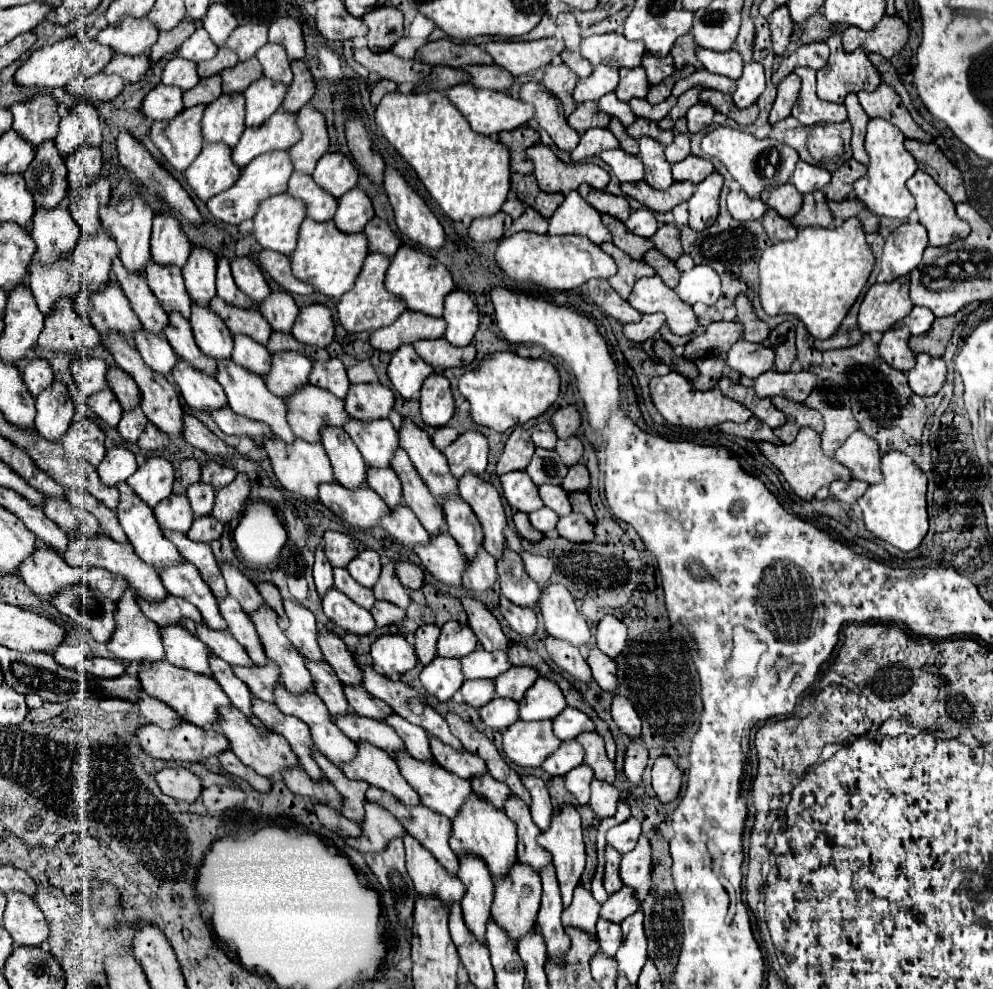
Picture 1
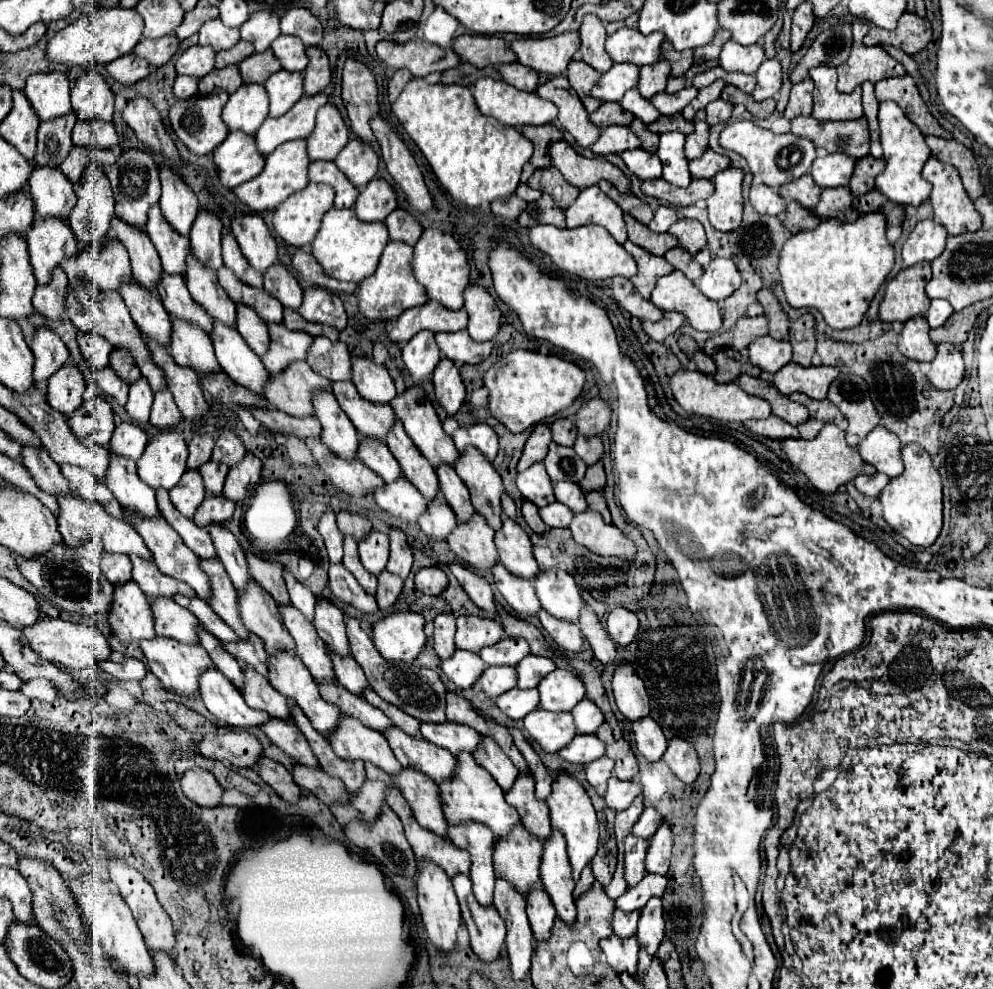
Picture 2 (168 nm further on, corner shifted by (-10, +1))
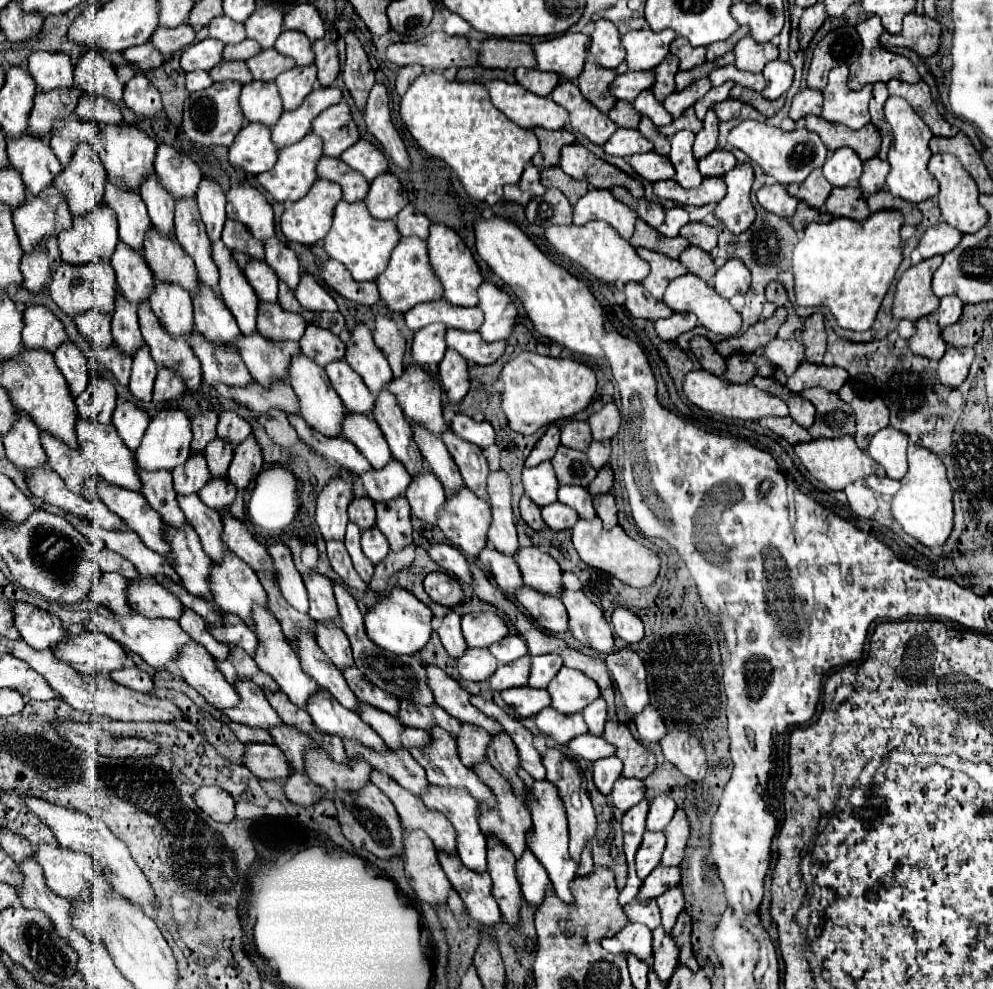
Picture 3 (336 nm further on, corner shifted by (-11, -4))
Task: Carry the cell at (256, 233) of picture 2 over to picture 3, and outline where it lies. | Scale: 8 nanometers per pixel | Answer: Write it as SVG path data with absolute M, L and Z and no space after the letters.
M242 182L226 192L228 198L228 218L240 220L258 240L268 240L274 236L274 212L266 196L250 186L248 182Z

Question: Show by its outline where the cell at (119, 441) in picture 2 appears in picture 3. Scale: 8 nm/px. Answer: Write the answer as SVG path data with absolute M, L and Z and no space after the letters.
M120 400L114 414L112 414L112 424L116 426L120 438L124 440L124 444L132 450L136 450L140 446L140 440L150 424L150 418L146 414L146 410L132 402L132 400Z

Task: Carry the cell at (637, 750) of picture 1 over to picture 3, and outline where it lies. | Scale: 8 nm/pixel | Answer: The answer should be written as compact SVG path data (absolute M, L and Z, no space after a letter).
M648 704L636 718L634 718L634 724L638 728L638 736L644 744L654 744L658 740L664 738L666 734L666 726L664 726L664 720L660 716L660 712Z

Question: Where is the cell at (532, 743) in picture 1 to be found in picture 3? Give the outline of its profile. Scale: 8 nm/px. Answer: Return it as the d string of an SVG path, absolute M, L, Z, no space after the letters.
M544 708L536 716L538 730L556 744L568 744L572 738L586 734L588 726L580 714L560 714L554 708Z

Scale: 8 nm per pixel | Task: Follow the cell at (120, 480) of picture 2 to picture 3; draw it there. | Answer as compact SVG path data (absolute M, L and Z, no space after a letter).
M78 416L76 418L76 440L78 440L78 446L82 448L84 456L90 462L94 462L96 470L102 474L102 478L106 482L128 488L128 490L136 490L136 492L140 490L140 480L136 476L136 470L134 470L132 454L126 448L126 444L122 444L122 440L112 424L98 424L94 420L86 420L86 418Z

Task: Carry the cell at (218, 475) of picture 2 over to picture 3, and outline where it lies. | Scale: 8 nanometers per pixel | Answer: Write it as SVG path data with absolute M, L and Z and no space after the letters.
M216 436L216 438L208 444L208 448L204 450L204 456L206 456L206 460L208 460L210 474L212 474L212 476L224 476L224 474L228 472L232 454L234 454L234 448L232 448L230 440L224 440L224 438Z

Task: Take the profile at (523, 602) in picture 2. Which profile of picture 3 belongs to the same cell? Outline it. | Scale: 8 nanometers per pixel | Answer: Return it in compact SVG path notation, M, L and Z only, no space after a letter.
M486 546L486 548L480 550L478 560L482 562L484 570L490 570L492 580L496 582L496 586L504 594L512 596L516 592L516 588L522 586L520 570L516 566L516 560L510 554L504 554L504 552L498 552L492 546Z

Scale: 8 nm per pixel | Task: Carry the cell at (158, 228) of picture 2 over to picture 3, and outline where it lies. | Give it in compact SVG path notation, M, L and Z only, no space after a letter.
M150 174L144 178L140 186L140 196L148 208L152 224L164 234L172 234L174 232L174 198L162 186L156 174Z

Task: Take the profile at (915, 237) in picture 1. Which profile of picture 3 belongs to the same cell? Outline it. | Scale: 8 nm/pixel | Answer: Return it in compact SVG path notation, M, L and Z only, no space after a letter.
M940 222L936 226L930 226L920 242L918 242L918 250L922 254L922 258L932 258L936 254L948 254L952 248L956 248L956 244L960 242L962 232L952 228L946 222Z

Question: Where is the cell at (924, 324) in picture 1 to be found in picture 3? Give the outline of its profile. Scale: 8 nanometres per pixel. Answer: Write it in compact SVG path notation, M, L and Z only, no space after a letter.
M944 296L940 302L940 308L934 312L934 316L936 316L938 324L942 328L946 328L946 326L952 326L960 318L962 308L964 308L964 304L958 296Z

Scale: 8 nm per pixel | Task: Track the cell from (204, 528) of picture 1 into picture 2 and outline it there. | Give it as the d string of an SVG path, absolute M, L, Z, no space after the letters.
M211 495L205 497L203 507L199 507L199 511L193 517L193 523L197 527L207 527L209 523L217 523L223 525L233 517L235 511L235 503L231 503L229 499L223 499L223 495L211 499Z

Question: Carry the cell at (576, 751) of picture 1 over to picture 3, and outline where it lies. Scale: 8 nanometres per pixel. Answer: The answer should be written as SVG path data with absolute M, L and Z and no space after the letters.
M584 734L584 736L576 736L576 740L570 740L568 748L572 750L574 756L586 758L590 762L600 760L600 758L608 758L616 752L616 746L608 744L602 736L592 736L592 734Z

